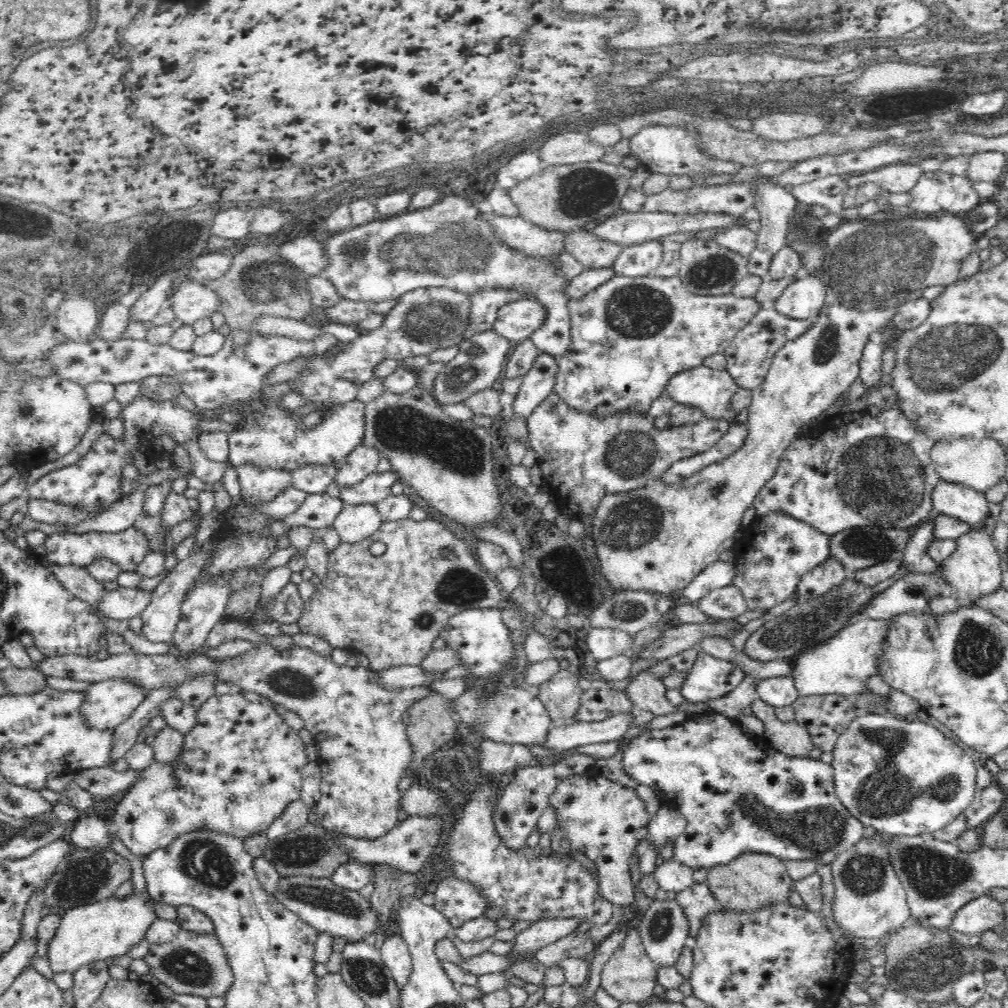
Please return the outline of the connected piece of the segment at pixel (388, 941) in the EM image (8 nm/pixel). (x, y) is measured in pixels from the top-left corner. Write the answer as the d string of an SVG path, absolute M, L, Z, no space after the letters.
M402 935L382 937L377 944L386 968L392 973L397 986L402 989L412 974L412 957Z

